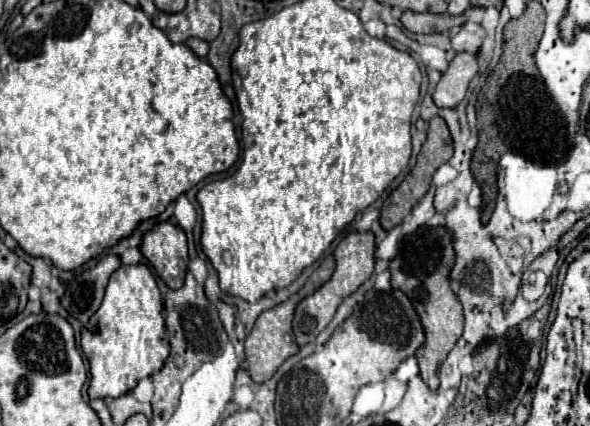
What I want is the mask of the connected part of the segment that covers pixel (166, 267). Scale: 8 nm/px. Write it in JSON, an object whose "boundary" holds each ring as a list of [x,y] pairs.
{"boundary":[[[168,221],[154,225],[144,233],[140,251],[170,289],[182,287],[188,269],[188,247],[180,227]]]}

